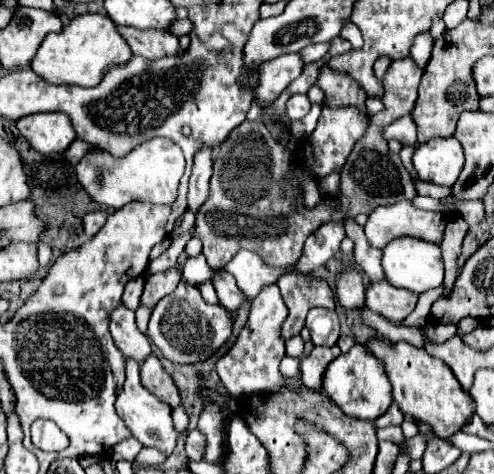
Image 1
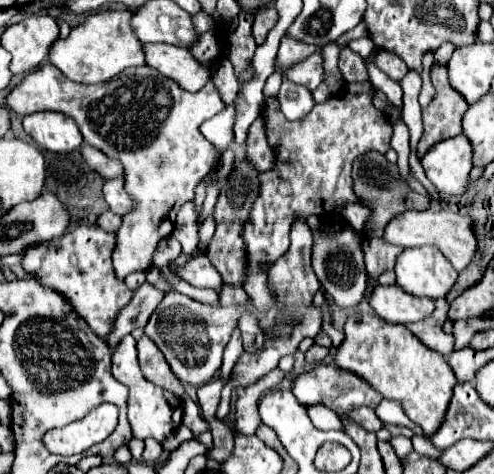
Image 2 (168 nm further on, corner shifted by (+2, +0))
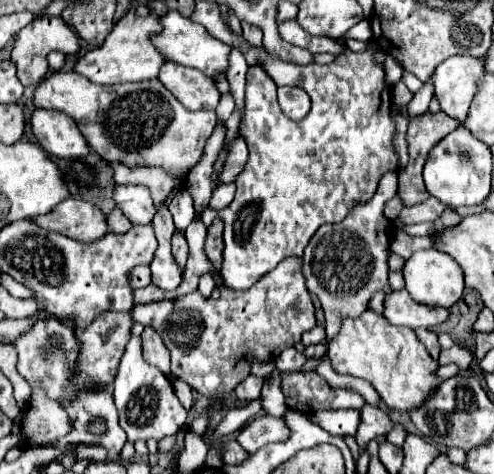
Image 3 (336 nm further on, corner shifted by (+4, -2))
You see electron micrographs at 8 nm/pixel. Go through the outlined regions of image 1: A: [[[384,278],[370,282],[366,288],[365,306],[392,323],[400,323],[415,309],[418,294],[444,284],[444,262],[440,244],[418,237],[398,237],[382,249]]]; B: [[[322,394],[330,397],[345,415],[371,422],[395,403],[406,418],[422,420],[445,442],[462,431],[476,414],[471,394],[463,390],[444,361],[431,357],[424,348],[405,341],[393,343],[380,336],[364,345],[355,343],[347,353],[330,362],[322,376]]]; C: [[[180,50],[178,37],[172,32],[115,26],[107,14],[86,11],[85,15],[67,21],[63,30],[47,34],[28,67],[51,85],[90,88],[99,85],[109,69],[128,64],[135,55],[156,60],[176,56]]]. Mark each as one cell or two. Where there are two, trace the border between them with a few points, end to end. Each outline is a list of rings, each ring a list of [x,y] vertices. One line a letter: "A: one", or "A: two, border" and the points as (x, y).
A: two, border (383, 278), (394, 286), (407, 288), (417, 294)
B: two, border (366, 344), (365, 346), (384, 365), (385, 374), (391, 385), (394, 402)
C: two, border (116, 26), (116, 31), (124, 39), (134, 55)

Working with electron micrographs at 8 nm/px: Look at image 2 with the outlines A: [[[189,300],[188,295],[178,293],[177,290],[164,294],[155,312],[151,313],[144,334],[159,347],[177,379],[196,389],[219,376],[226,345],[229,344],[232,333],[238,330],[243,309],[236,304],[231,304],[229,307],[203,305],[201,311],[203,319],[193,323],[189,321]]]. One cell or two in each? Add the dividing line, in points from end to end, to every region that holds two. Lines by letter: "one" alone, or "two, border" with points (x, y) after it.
A: one

